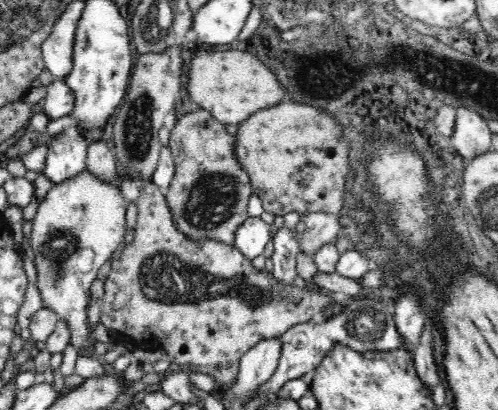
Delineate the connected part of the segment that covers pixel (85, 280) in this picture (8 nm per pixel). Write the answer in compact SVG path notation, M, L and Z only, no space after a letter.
M85 170L76 178L49 190L36 208L29 236L42 308L53 311L57 321L64 323L68 330L67 342L81 357L98 359L104 372L117 375L121 372L95 354L97 341L91 337L93 327L88 306L90 286L101 266L123 240L126 208L119 186L105 185Z

